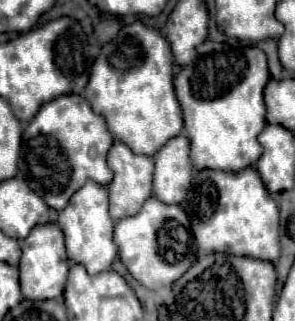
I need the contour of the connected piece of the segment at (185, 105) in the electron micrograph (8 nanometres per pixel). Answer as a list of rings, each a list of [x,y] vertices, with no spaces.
[[[237,46],[237,48],[223,48],[221,52],[211,52],[205,56],[195,58],[191,64],[181,68],[181,72],[175,76],[175,92],[177,100],[183,110],[183,122],[187,128],[187,136],[191,140],[191,164],[197,170],[209,168],[209,170],[227,170],[227,172],[239,172],[247,166],[253,166],[259,160],[259,154],[263,154],[263,148],[257,142],[257,136],[261,134],[265,122],[265,102],[263,102],[263,90],[269,82],[269,68],[267,68],[267,56],[255,48],[255,46]]]

